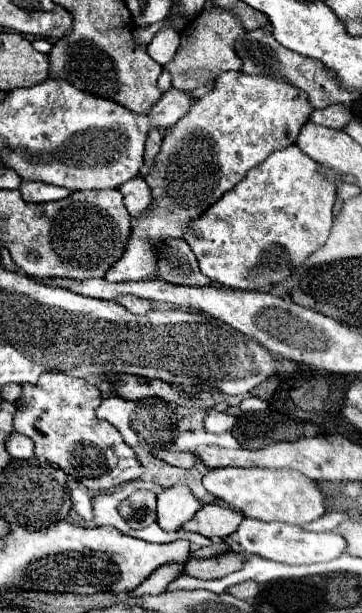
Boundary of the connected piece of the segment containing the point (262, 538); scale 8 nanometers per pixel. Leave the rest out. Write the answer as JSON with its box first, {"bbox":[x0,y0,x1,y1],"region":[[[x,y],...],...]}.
{"bbox":[237,517,345,565],"region":[[[245,517],[237,529],[237,543],[245,553],[259,555],[277,563],[287,563],[287,565],[309,565],[309,563],[319,563],[319,561],[329,561],[335,559],[343,553],[345,541],[339,533],[335,531],[325,531],[325,533],[309,533],[301,527],[287,525],[287,523],[267,523],[259,519]]]}

